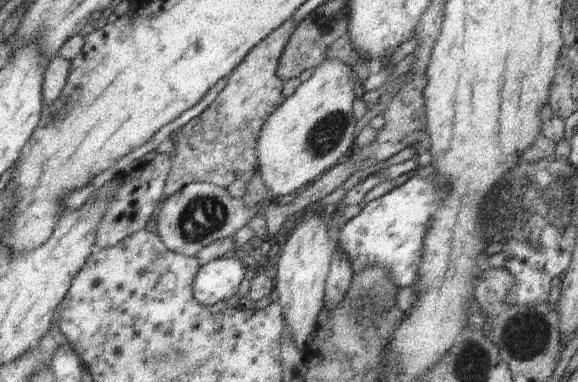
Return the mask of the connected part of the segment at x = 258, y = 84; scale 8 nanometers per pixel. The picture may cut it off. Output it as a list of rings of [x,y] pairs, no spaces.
[[[290,19],[281,24],[280,28],[249,53],[248,58],[231,74],[227,86],[218,97],[218,102],[210,106],[208,112],[192,119],[173,134],[172,140],[176,148],[170,153],[174,164],[165,188],[166,198],[183,191],[192,183],[214,183],[226,188],[230,188],[236,181],[244,180],[249,183],[260,172],[259,142],[262,140],[263,128],[266,127],[268,119],[283,104],[279,64],[295,26],[296,24]]]

